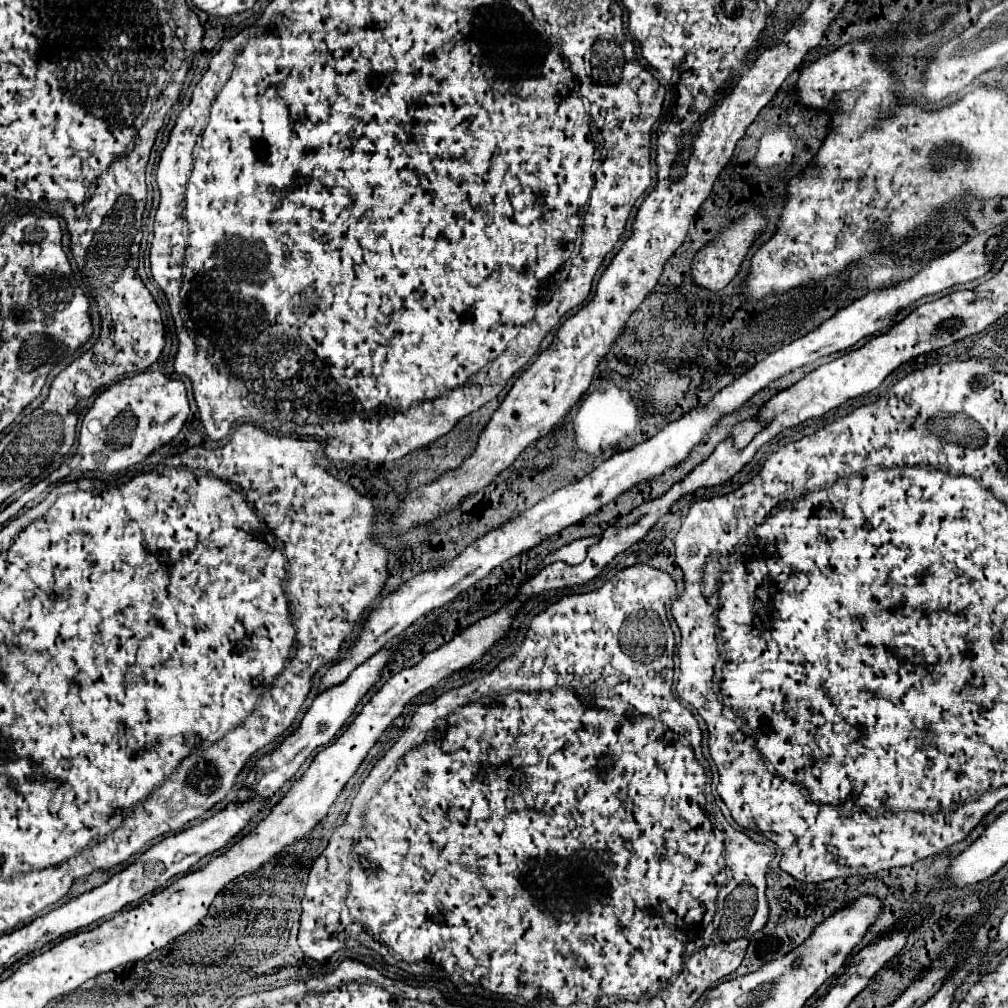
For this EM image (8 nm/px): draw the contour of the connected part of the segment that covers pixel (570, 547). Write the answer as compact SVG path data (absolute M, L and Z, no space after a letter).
M590 536L590 538L574 540L574 542L570 542L570 544L562 546L560 550L552 552L552 554L542 562L542 566L550 564L550 562L556 562L556 560L564 560L564 562L568 562L568 564L578 564L578 562L584 560L584 556L586 556L586 548L592 546L592 544L596 544L596 542L598 542L598 536Z

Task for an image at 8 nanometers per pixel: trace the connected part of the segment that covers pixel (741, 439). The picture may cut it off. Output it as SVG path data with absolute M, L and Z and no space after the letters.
M750 418L750 420L744 420L744 422L736 424L732 428L732 434L730 436L736 440L736 446L738 448L744 448L760 432L760 428L762 428L762 422L756 422L754 418Z

